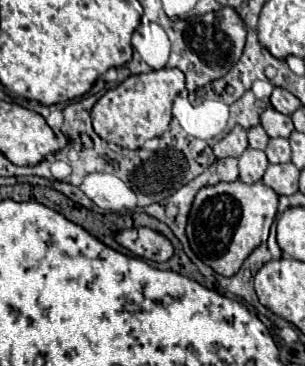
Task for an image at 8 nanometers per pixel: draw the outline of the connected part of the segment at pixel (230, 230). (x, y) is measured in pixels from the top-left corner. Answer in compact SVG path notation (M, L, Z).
M242 181L218 183L202 187L196 193L186 225L186 235L192 251L218 275L232 277L242 267L244 259L262 243L276 217L278 193L262 181L246 185Z

